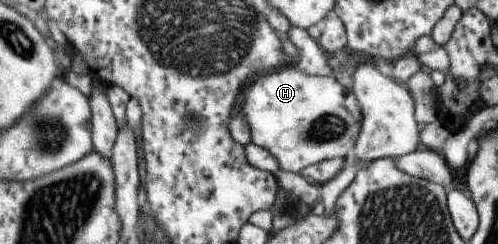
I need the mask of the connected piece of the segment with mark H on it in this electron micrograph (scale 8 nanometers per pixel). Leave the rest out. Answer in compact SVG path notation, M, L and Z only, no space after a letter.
M292 63L263 76L256 76L247 83L236 110L241 112L243 122L249 128L251 143L265 148L277 160L279 169L295 173L322 160L350 157L362 120L358 102L349 87L344 87L331 76L303 74Z

